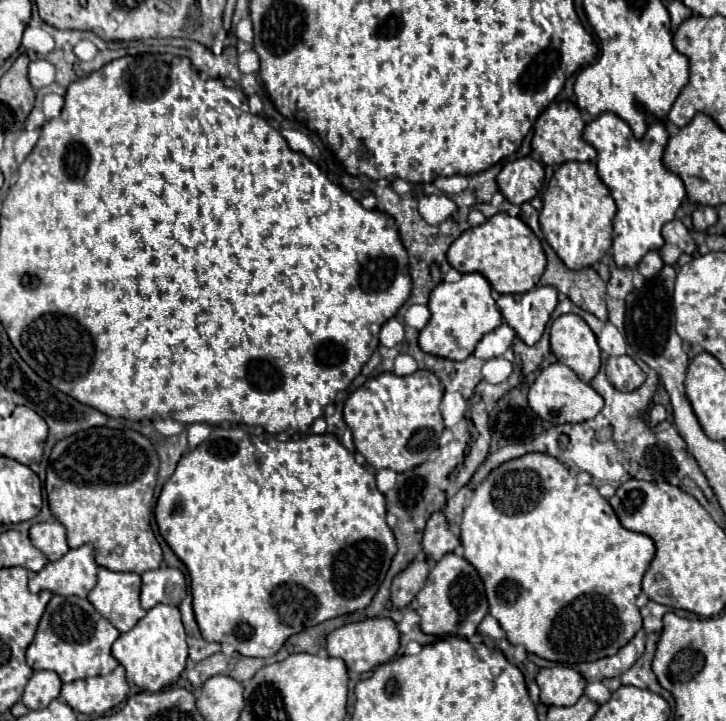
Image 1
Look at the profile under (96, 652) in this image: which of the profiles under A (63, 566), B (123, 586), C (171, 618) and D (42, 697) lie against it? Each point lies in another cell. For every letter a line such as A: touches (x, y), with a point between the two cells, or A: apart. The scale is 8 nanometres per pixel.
A: touches (69, 595)
B: touches (102, 615)
C: touches (111, 650)
D: touches (54, 672)

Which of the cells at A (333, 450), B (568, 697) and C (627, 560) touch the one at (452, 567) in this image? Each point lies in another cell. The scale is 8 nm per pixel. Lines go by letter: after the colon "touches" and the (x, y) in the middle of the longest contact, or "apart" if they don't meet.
A: apart
B: apart
C: touches (481, 579)

